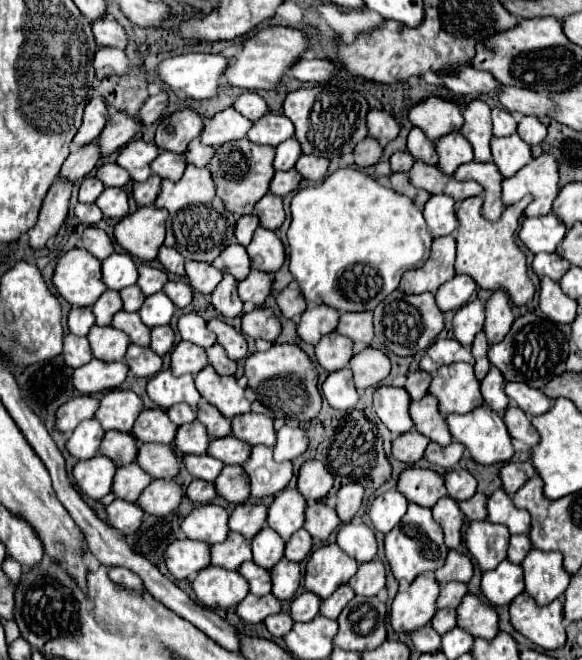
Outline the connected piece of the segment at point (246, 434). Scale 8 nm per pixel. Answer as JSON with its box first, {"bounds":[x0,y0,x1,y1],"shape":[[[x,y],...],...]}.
{"bounds":[232,414,276,446],"shape":[[[242,414],[232,420],[232,434],[252,446],[264,444],[274,446],[276,442],[276,430],[274,430],[274,418],[268,414]]]}

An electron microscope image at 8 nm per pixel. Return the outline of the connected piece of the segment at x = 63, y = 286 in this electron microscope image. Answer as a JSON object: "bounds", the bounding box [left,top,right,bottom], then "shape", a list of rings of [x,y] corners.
{"bounds":[52,248,108,306],"shape":[[[82,248],[68,250],[58,260],[52,282],[72,306],[92,306],[108,290],[102,282],[100,260]]]}

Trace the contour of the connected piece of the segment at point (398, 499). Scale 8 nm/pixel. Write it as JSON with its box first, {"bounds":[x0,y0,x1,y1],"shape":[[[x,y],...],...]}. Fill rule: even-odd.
{"bounds":[370,490,408,534],"shape":[[[390,490],[374,498],[370,506],[370,520],[376,530],[386,534],[402,520],[402,516],[406,514],[406,508],[408,508],[406,496],[400,494],[398,490]]]}

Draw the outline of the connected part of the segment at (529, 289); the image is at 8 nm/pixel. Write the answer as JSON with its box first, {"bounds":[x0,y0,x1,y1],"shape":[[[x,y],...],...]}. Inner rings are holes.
{"bounds":[456,198,534,306],"shape":[[[466,198],[458,206],[458,232],[456,232],[456,274],[468,274],[484,290],[504,290],[516,306],[526,304],[534,296],[534,284],[528,278],[526,256],[516,244],[516,234],[520,228],[520,218],[532,198],[524,198],[508,206],[500,220],[490,222],[482,216],[482,198]]]}

